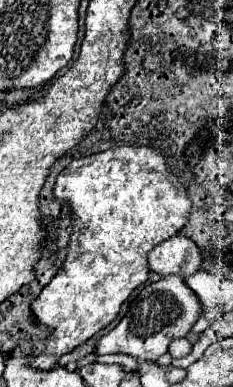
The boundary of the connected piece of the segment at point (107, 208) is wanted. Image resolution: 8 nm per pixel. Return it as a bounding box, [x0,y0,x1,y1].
[32,144,192,370]

